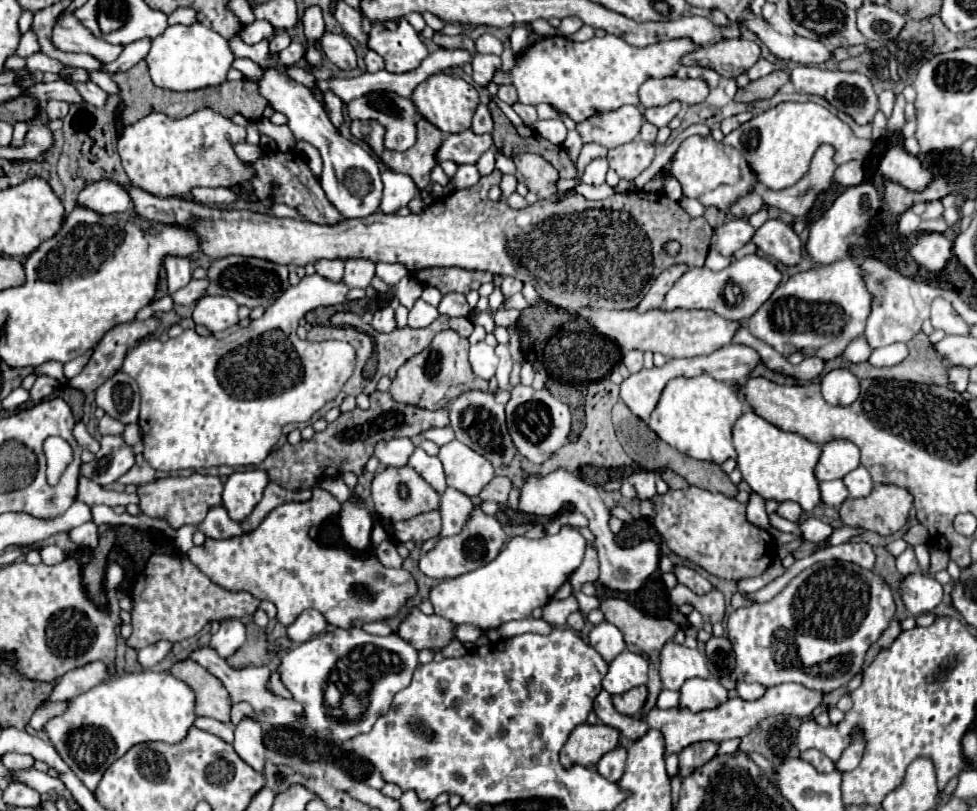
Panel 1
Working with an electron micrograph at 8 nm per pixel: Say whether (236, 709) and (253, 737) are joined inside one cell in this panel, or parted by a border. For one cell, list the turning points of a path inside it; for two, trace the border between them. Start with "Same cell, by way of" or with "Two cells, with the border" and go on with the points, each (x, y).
Two cells, with the border (234, 725), (237, 725), (244, 717), (255, 718)

